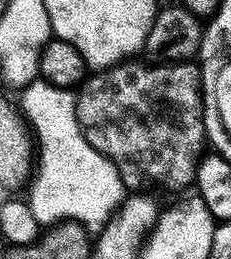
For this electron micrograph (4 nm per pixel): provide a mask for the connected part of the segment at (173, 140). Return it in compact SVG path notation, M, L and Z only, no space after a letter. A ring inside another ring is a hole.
M123 62L121 64L114 64L108 68L104 68L98 71L95 71L93 74L87 75L86 79L82 81L80 87L77 89L76 92L76 118L80 122L80 130L84 134L84 138L88 138L88 142L92 147L98 151L100 154L104 154L104 158L108 158L112 162L112 166L116 166L116 170L120 174L120 178L122 179L122 186L123 189L126 190L142 190L145 188L142 188L147 184L150 188L167 188L170 192L178 192L181 193L183 190L181 188L186 188L195 183L198 178L198 163L202 160L202 157L204 155L204 149L207 147L208 141L206 138L206 121L208 119L207 113L204 111L204 101L202 98L202 73L200 71L199 65L194 62L154 62L154 65L149 68L146 64L134 64L138 62Z

